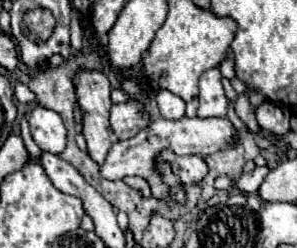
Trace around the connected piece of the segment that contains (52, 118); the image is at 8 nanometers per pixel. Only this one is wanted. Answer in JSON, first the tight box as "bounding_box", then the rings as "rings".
{"bounding_box":[29,105,67,155],"rings":[[[37,105],[29,115],[29,127],[35,143],[49,153],[59,155],[65,149],[67,131],[59,113]]]}

